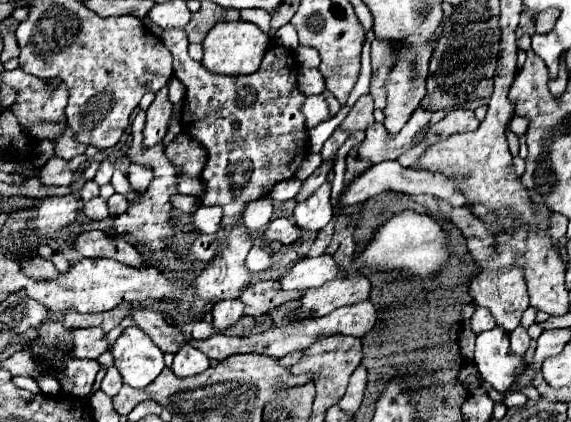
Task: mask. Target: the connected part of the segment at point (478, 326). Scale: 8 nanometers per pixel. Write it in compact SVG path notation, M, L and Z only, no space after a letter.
M476 306L476 312L474 312L474 316L470 318L470 322L472 322L472 330L474 330L476 334L486 332L486 330L490 330L490 328L496 326L496 320L494 320L492 312L490 312L488 308L482 308L482 306Z

